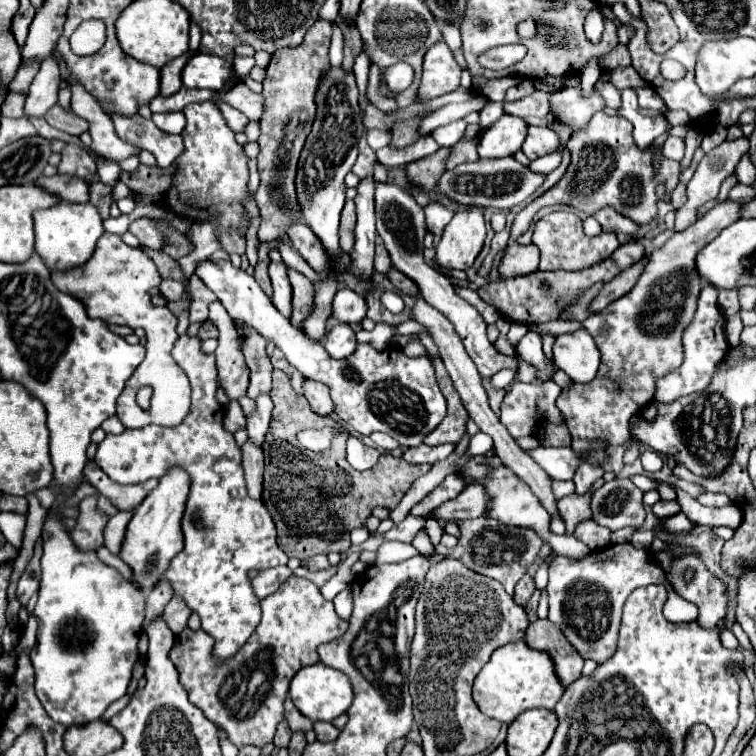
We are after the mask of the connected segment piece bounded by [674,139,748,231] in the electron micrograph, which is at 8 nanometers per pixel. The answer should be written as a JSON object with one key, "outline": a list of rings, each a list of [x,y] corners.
{"outline":[[[738,139],[724,141],[722,145],[704,155],[694,177],[688,183],[688,201],[682,209],[676,211],[676,231],[684,231],[694,221],[698,221],[698,207],[718,195],[720,183],[734,173],[734,167],[746,151],[748,139]]]}

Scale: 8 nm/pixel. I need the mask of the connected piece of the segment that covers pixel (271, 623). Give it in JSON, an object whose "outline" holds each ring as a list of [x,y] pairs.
{"outline":[[[292,575],[274,595],[262,599],[262,621],[252,633],[252,637],[248,639],[248,643],[240,649],[240,655],[234,655],[226,661],[214,657],[212,653],[214,639],[206,635],[202,629],[192,631],[186,627],[180,635],[176,635],[174,647],[170,651],[170,659],[174,661],[180,673],[180,681],[186,687],[190,701],[198,705],[212,723],[216,723],[222,731],[226,731],[230,743],[234,743],[238,749],[246,745],[264,747],[272,743],[276,725],[284,719],[284,699],[288,695],[288,687],[294,673],[310,663],[318,663],[320,661],[316,653],[318,645],[340,637],[346,629],[348,629],[348,621],[336,615],[334,603],[326,601],[320,589],[312,581]]]}

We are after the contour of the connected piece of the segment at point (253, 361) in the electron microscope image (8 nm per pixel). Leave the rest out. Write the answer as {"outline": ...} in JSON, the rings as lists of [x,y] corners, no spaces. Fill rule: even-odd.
{"outline":[[[236,323],[236,329],[246,339],[242,351],[250,369],[248,397],[256,399],[258,395],[270,393],[272,389],[272,363],[270,357],[266,355],[266,339],[262,339],[262,335],[254,333],[254,329],[242,323]]]}

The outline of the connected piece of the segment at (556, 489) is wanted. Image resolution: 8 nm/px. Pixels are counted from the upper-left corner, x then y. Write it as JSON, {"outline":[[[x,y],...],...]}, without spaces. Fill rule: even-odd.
{"outline":[[[552,481],[552,493],[556,499],[562,499],[574,493],[574,481]]]}

